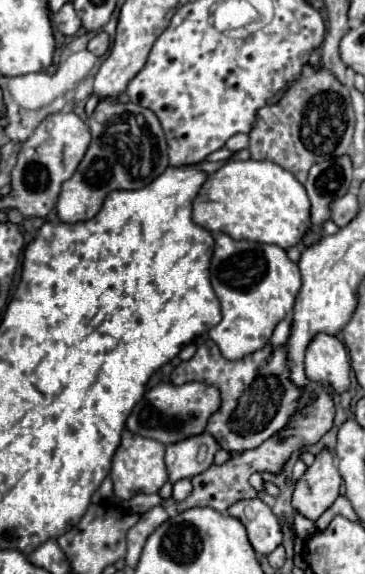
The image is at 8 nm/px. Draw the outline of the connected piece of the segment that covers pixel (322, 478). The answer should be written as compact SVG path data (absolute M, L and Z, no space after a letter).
M323 448L315 456L315 462L295 482L293 508L311 520L317 520L339 496L339 488L341 476L335 466L335 456L329 448Z

